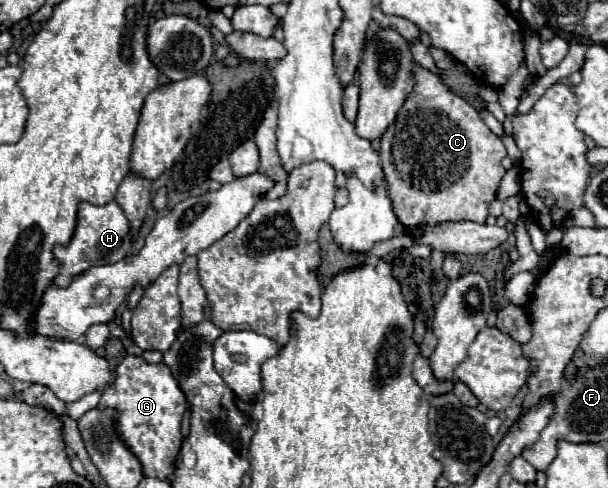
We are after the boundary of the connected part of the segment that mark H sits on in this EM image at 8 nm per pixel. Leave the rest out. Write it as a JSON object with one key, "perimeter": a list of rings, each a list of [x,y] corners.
{"perimeter":[[[111,201],[107,205],[91,205],[91,203],[81,203],[79,205],[79,215],[77,215],[77,229],[73,233],[73,239],[69,245],[61,247],[57,245],[53,249],[55,257],[61,263],[61,271],[55,279],[55,285],[69,285],[69,281],[83,273],[85,269],[93,267],[93,265],[109,265],[109,263],[117,263],[121,257],[129,255],[133,251],[133,241],[131,241],[131,223],[125,217],[123,209]]]}

